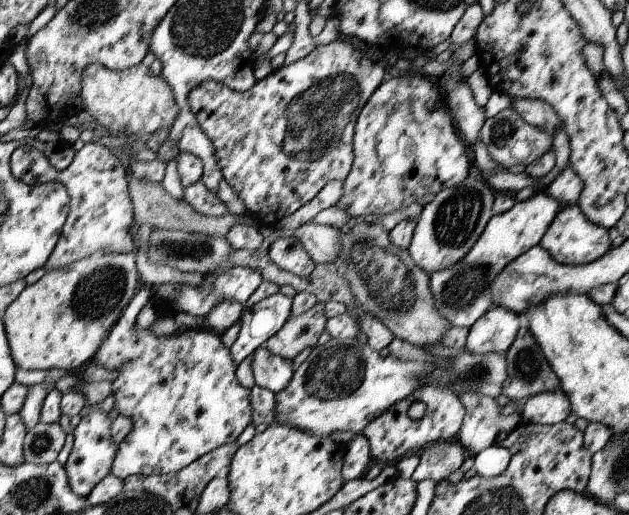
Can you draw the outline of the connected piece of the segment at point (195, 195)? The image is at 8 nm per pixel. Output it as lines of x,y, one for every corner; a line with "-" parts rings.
200,181
185,188
184,199
193,206
198,215
220,218
231,213
228,205

